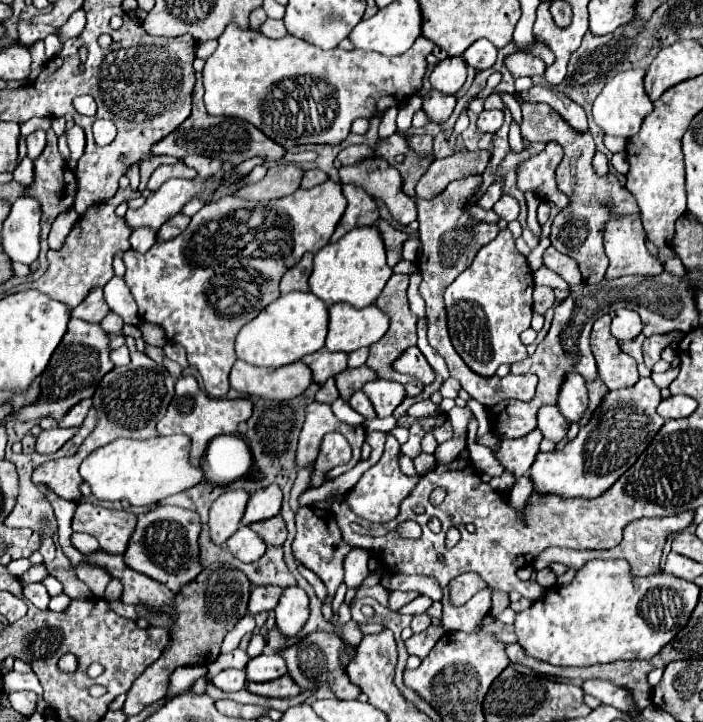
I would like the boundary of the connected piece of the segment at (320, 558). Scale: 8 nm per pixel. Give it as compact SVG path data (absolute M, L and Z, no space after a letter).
M309 505L309 507L301 507L295 515L297 519L297 537L293 541L293 553L295 553L295 559L305 565L307 569L315 571L325 587L327 587L327 599L323 601L323 617L325 619L331 619L331 601L335 597L335 591L337 587L343 583L343 559L347 557L347 553L353 549L351 545L343 543L343 537L341 537L341 531L339 531L339 525L335 523L335 517L331 515L331 511L321 511L319 507L315 505Z

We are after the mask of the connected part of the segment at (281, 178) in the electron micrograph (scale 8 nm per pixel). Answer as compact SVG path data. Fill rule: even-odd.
M293 163L287 165L275 165L269 167L267 175L249 187L243 187L235 193L239 199L247 201L271 201L271 199L281 199L285 195L291 195L299 189L303 177L303 169L295 167Z

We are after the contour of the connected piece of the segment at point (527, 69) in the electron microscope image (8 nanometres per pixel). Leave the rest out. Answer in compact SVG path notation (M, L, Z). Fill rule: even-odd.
M513 53L511 57L505 59L505 65L513 77L543 75L543 71L545 71L543 59L539 59L535 55L523 55L523 53Z

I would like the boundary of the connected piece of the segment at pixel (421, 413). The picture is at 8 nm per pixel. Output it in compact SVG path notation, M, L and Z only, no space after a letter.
M421 400L408 409L407 416L428 417L436 416L441 413L439 405L433 403L431 400Z

